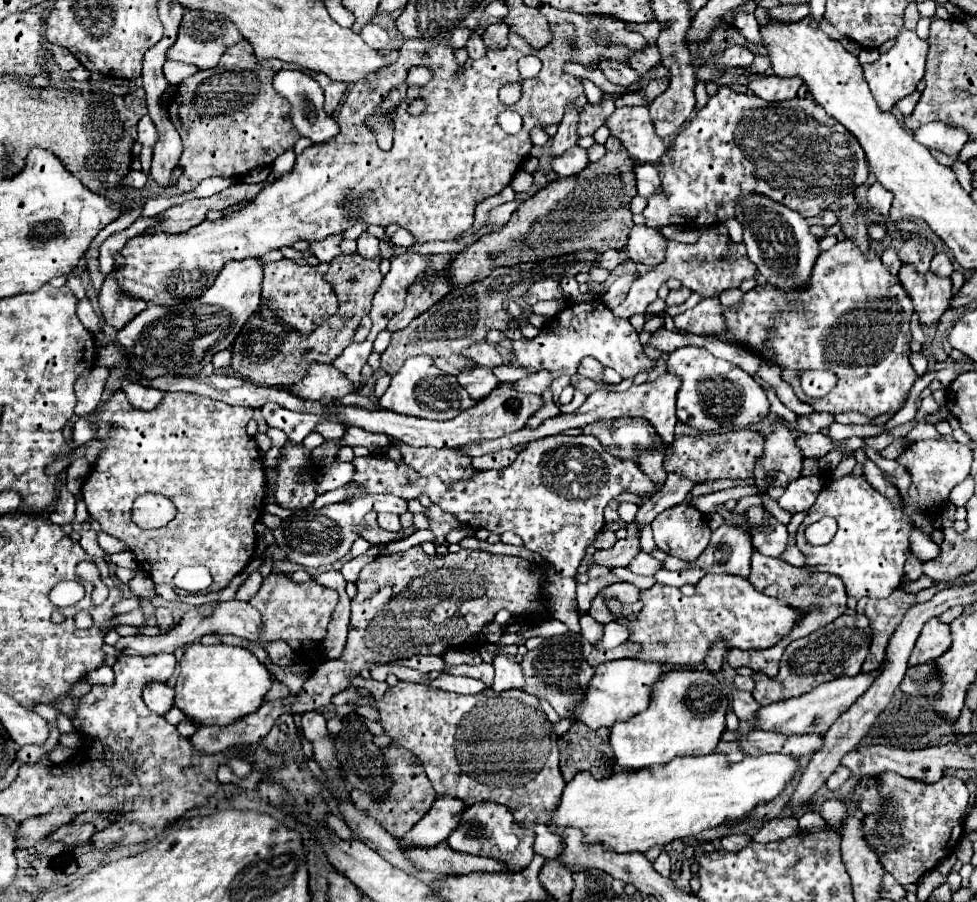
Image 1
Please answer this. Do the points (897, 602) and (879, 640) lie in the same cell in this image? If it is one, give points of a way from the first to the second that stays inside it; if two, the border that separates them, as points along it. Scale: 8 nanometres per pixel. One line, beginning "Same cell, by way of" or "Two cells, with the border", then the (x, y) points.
Same cell, by way of (896, 619)

